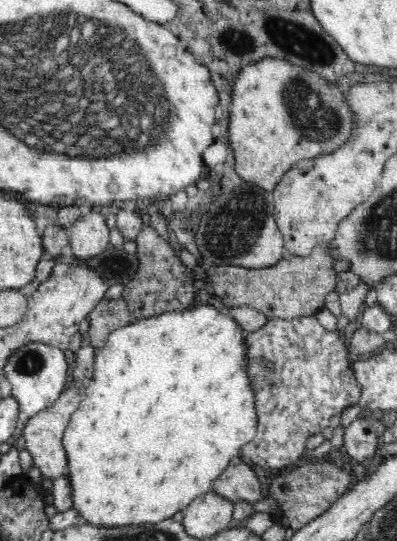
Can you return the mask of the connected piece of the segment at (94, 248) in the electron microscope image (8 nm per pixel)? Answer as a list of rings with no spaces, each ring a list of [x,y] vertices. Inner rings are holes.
[[[97,209],[76,220],[66,234],[72,253],[80,260],[92,259],[110,245],[110,228],[106,227],[104,214]]]

